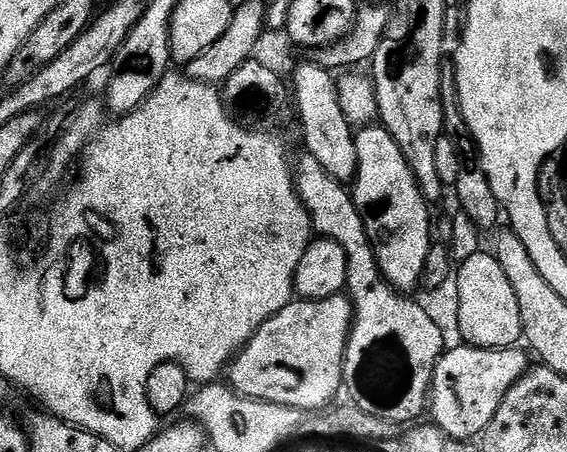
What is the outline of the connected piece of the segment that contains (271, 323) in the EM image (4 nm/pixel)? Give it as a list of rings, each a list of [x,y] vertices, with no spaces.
[[[345,293],[325,298],[319,302],[292,300],[283,310],[276,312],[262,325],[249,342],[230,360],[228,367],[229,385],[235,394],[244,398],[258,398],[303,412],[322,412],[335,401],[338,390],[343,389],[342,369],[346,345],[354,324],[354,306]]]

